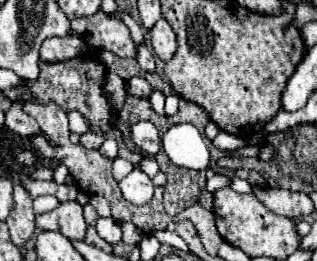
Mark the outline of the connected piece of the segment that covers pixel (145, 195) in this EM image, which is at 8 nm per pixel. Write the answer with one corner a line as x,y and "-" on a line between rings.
134,168
124,180
120,180
120,190
124,198
136,206
150,202
154,194
154,184
140,168

